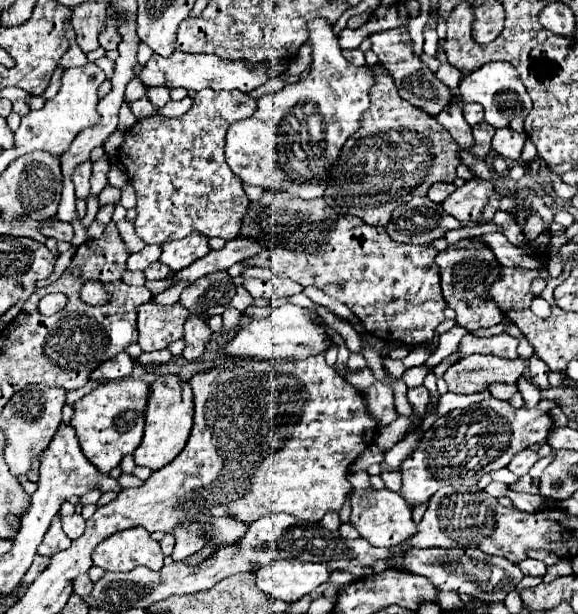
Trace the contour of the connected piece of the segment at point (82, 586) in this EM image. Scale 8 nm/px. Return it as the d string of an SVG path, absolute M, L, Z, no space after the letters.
M77 575L77 579L73 579L73 591L77 595L89 595L93 589L93 583L87 575Z

